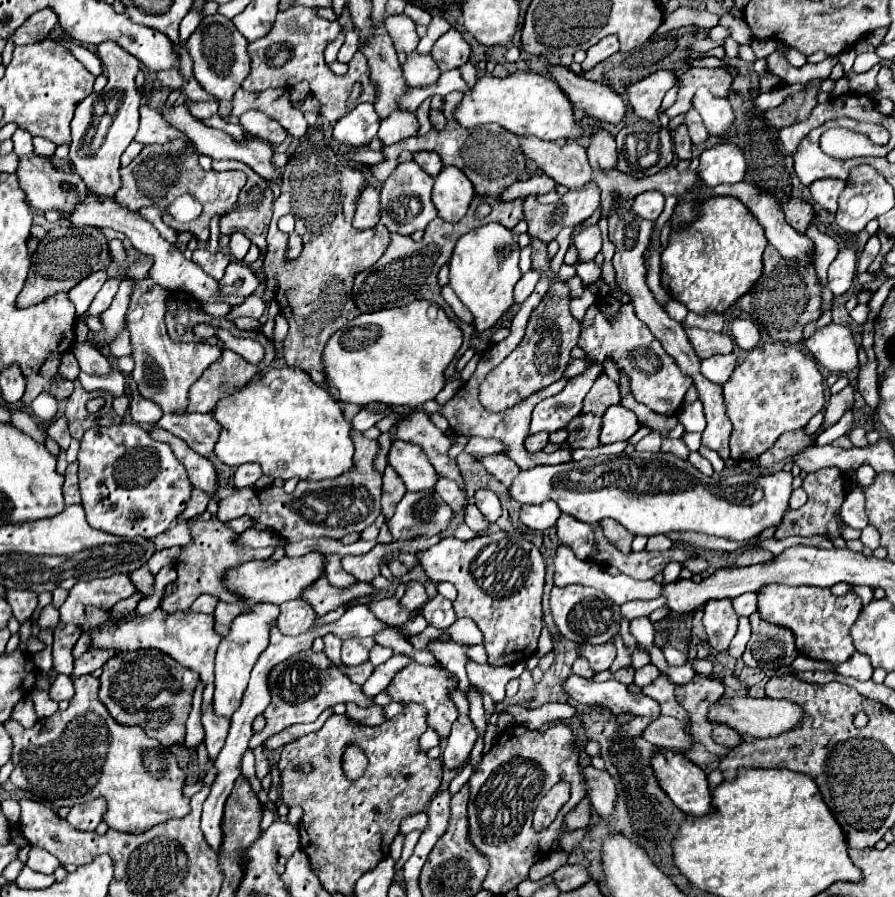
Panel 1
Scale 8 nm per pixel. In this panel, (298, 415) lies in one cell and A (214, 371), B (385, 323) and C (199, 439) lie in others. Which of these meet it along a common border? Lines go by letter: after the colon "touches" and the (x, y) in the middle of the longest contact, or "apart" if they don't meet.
A: touches (238, 389)
B: touches (335, 396)
C: touches (220, 429)

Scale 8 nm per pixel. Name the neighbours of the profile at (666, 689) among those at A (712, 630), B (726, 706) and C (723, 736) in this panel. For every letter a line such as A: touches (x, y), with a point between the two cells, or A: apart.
A: apart
B: apart
C: apart

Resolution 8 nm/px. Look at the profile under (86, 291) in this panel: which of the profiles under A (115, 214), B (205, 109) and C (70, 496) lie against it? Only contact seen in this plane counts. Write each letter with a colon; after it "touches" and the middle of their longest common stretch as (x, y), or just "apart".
A: apart
B: apart
C: apart

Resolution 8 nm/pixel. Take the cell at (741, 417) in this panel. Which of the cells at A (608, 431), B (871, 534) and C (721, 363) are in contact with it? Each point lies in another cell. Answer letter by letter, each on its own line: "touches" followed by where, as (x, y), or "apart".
A: apart
B: apart
C: touches (731, 374)

